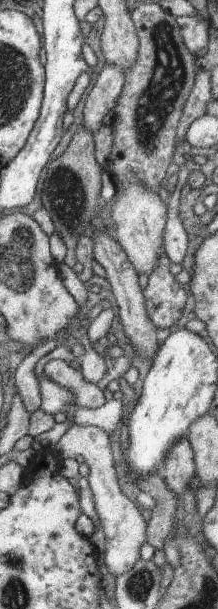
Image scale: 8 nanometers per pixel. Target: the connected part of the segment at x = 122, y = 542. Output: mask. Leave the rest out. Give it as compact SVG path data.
M72 423L52 449L52 453L58 457L58 460L63 458L66 451L75 451L83 456L89 469L87 482L92 492L94 509L100 518L100 527L104 535L104 552L102 552L104 565L108 573L118 578L138 561L140 547L142 543L146 543L147 525L131 502L130 496L125 495L125 488L118 485L108 436L97 427L78 427L76 423Z

